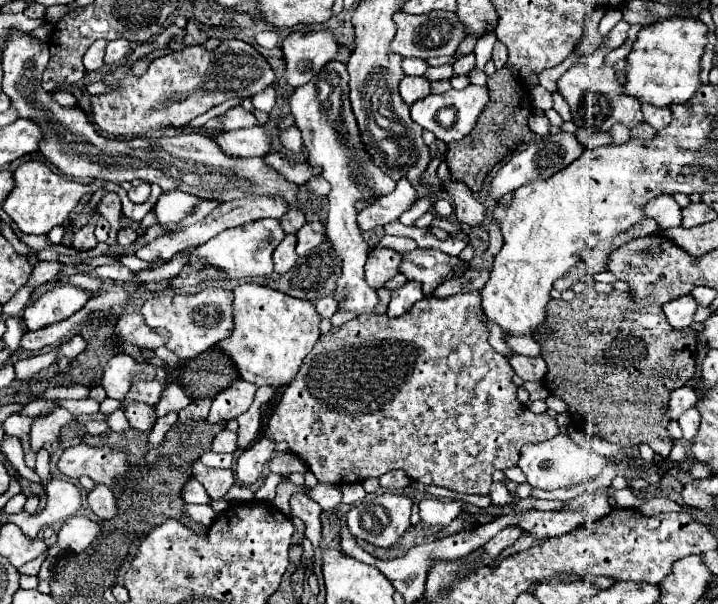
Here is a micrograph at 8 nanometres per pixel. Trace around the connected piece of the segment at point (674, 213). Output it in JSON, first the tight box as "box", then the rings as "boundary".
{"box":[644,195,680,229],"boundary":[[[660,195],[644,205],[644,215],[654,219],[660,229],[670,229],[680,225],[680,207],[670,195]]]}

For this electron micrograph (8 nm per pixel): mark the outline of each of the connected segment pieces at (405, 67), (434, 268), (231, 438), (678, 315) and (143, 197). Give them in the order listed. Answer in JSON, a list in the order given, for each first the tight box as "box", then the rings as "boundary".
[{"box":[402,59,428,77],"boundary":[[[404,59],[404,61],[402,61],[402,71],[404,71],[404,75],[412,75],[412,77],[424,75],[426,69],[428,69],[426,61],[410,61],[410,59]]]},{"box":[400,249,462,295],"boundary":[[[420,249],[408,251],[402,255],[400,273],[406,279],[422,283],[424,295],[432,295],[438,285],[448,279],[454,279],[462,273],[462,261],[458,257],[450,257],[440,249]]]},{"box":[212,429,238,453],"boundary":[[[222,429],[216,437],[214,437],[214,443],[212,443],[212,451],[216,453],[232,453],[238,449],[238,433],[236,431],[228,431],[228,429]]]},{"box":[662,295,696,331],"boundary":[[[690,295],[678,297],[678,299],[670,301],[670,303],[666,303],[666,305],[662,307],[662,311],[664,311],[664,315],[666,315],[666,321],[668,321],[674,329],[682,331],[682,329],[688,329],[688,327],[692,325],[692,315],[694,315],[694,311],[696,311],[696,301],[694,301]]]},{"box":[128,183,150,203],"boundary":[[[140,183],[138,187],[128,191],[128,197],[130,197],[132,203],[144,203],[144,201],[148,201],[148,197],[150,197],[150,185],[148,183]]]}]

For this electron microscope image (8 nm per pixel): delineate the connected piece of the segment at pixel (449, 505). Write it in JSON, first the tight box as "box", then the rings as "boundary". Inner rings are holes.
{"box":[420,499,464,525],"boundary":[[[424,499],[420,505],[420,517],[426,523],[440,523],[450,525],[464,507],[464,501],[446,501],[446,499]]]}

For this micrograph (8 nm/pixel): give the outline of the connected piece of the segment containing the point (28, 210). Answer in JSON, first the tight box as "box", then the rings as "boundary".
{"box":[2,161,105,235],"boundary":[[[26,161],[14,171],[14,187],[10,195],[4,199],[2,209],[8,213],[8,217],[16,223],[16,227],[22,233],[46,235],[52,227],[66,223],[68,215],[74,211],[84,193],[94,193],[105,183],[102,179],[95,179],[90,185],[80,185],[76,181],[68,181],[62,175],[52,173],[48,165],[42,161]]]}

